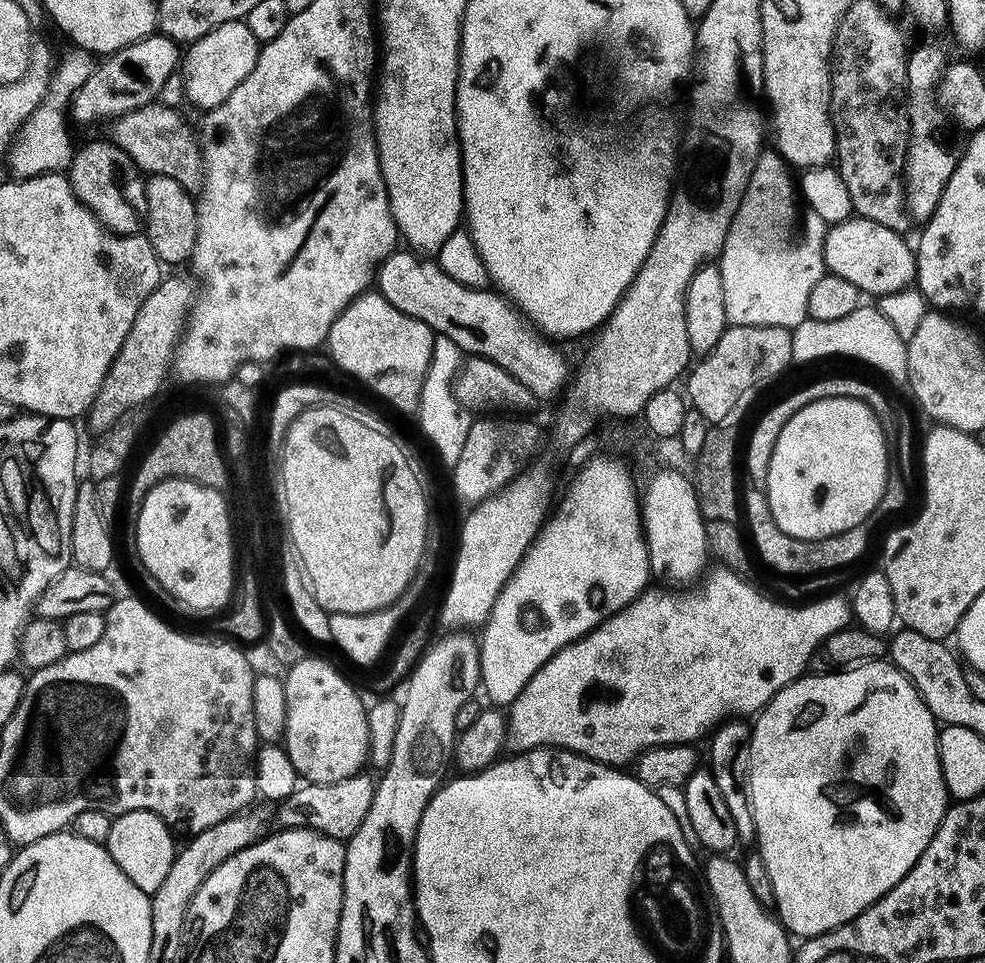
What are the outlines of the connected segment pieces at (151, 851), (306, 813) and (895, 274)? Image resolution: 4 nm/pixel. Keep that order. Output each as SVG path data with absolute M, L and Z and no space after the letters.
M134 810L113 819L106 847L122 874L126 874L138 890L151 894L162 886L176 857L178 844L172 841L172 832L173 829L152 812Z
M365 774L342 778L342 782L305 783L287 796L278 808L278 824L285 828L308 828L335 840L346 842L362 826L376 794L377 781Z
M853 215L840 224L831 225L824 234L824 267L831 275L846 278L846 282L854 282L861 294L868 292L873 298L886 294L894 294L898 290L909 287L916 279L916 254L911 243L904 241L901 233L890 230L878 222L870 222L866 218Z

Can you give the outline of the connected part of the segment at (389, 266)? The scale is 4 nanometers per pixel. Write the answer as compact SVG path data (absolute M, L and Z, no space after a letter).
M411 250L391 252L378 265L374 288L386 298L386 302L390 302L390 306L394 306L394 310L402 310L402 314L410 314L410 318L426 322L426 326L430 326L436 336L444 336L450 342L454 342L461 353L469 357L481 356L494 362L494 366L502 366L502 370L518 378L518 382L522 382L522 386L526 386L526 390L530 390L537 401L552 400L565 391L570 380L567 358L555 348L557 345L549 337L545 336L507 296L499 291L488 292L487 287L462 286L462 282L454 282L454 278L450 278L450 274L446 274L446 270L442 270L435 259Z

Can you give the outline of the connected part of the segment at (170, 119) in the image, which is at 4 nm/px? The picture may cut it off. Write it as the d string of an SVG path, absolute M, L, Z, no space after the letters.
M163 102L147 104L115 120L111 125L110 139L113 144L126 150L130 158L134 158L141 172L174 178L174 182L182 182L184 188L196 190L202 184L204 154L197 129L192 129L187 118L180 112Z

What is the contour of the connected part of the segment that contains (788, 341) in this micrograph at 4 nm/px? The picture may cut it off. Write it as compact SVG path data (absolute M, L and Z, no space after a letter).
M731 325L724 331L722 338L718 338L718 346L691 365L686 376L687 403L698 410L709 425L721 425L751 392L778 379L787 370L788 364L792 363L792 334L789 329Z

